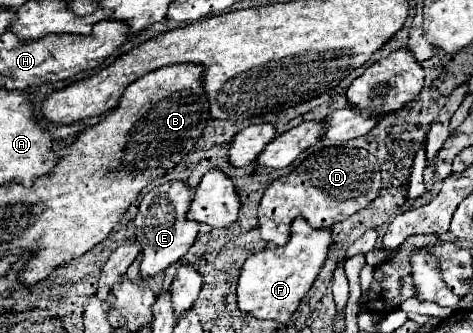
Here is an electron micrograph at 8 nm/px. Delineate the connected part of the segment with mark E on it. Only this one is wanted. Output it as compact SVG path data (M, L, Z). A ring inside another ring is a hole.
M168 181L160 187L154 187L150 193L146 193L140 201L138 215L134 219L136 225L136 239L142 245L142 263L140 263L140 275L144 279L150 279L162 271L166 271L170 265L178 263L198 235L198 223L186 219L188 205L192 201L190 197L192 189L182 181Z

